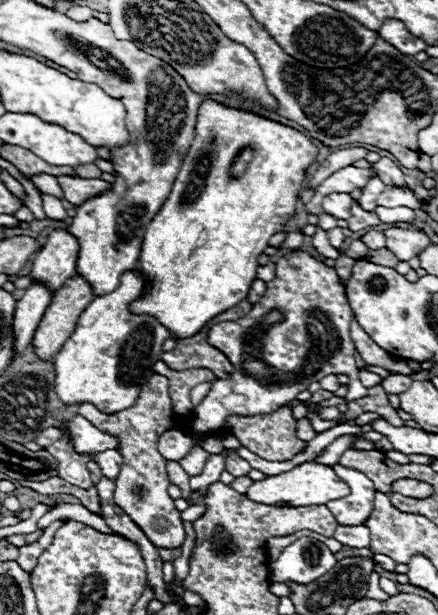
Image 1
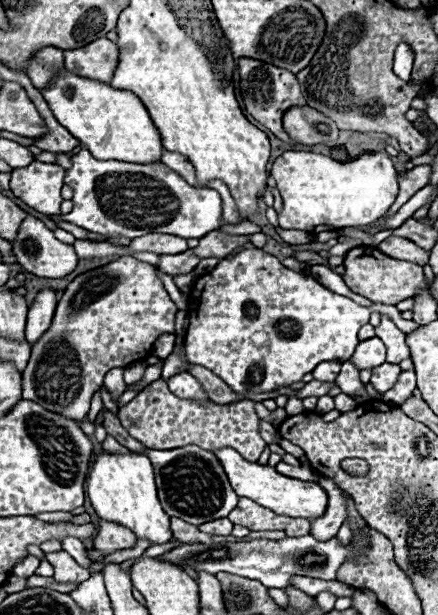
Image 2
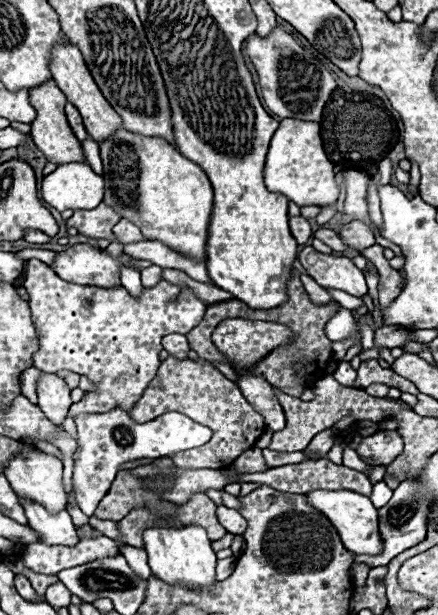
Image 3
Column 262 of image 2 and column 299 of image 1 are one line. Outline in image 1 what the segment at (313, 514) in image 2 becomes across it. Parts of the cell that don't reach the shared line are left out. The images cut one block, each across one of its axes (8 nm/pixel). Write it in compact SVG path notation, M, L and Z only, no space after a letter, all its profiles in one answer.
M304 462L290 472L282 472L278 476L268 476L264 480L254 482L246 496L258 504L272 504L272 506L318 506L318 504L328 504L328 500L344 498L350 494L348 484L344 484L330 466L324 464L314 464L314 462Z

